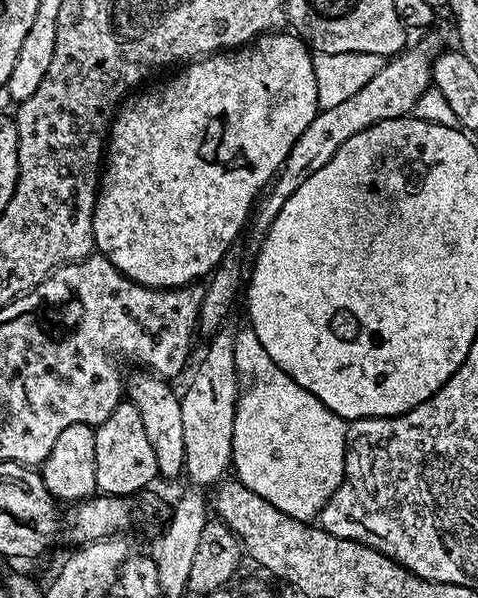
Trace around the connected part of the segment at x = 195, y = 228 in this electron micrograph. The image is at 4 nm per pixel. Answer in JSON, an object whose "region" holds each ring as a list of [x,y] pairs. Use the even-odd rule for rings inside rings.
{"region":[[[284,33],[261,34],[255,42],[250,42],[247,46],[195,59],[187,63],[179,71],[181,74],[173,82],[166,83],[161,90],[141,89],[133,93],[117,109],[106,143],[106,165],[102,170],[102,185],[96,195],[92,240],[95,249],[108,258],[110,264],[114,264],[114,268],[118,268],[130,281],[153,288],[175,288],[190,286],[207,279],[224,259],[229,248],[237,245],[239,238],[236,237],[239,236],[240,229],[243,226],[245,229],[249,223],[250,215],[258,202],[258,195],[275,179],[280,167],[284,165],[290,148],[294,148],[298,136],[302,136],[302,132],[310,128],[310,120],[314,120],[314,116],[320,110],[318,80],[314,80],[313,51],[309,49],[304,39],[295,33]]]}

